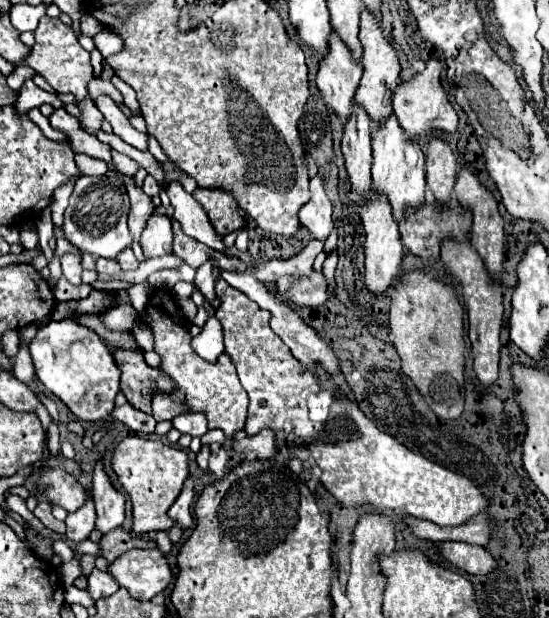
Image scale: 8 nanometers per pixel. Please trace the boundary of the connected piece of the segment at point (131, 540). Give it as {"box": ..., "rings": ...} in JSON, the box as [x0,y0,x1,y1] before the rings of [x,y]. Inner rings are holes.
{"box":[99,527,157,563],"rings":[[[121,527],[109,531],[107,535],[101,537],[99,541],[99,547],[101,547],[101,557],[105,557],[109,563],[117,557],[121,557],[125,551],[129,549],[143,549],[143,547],[157,547],[155,541],[149,541],[145,537],[139,537],[139,535],[133,535],[133,533],[127,533],[123,531]]]}

